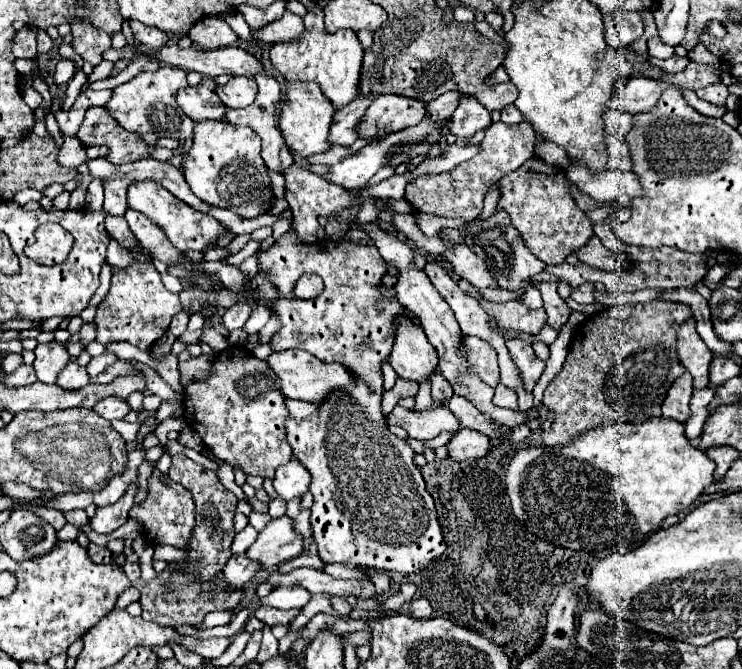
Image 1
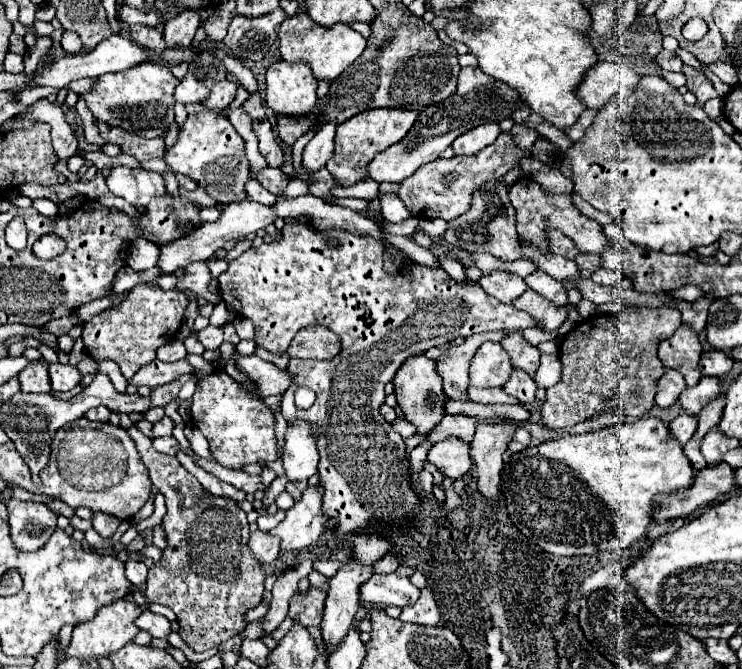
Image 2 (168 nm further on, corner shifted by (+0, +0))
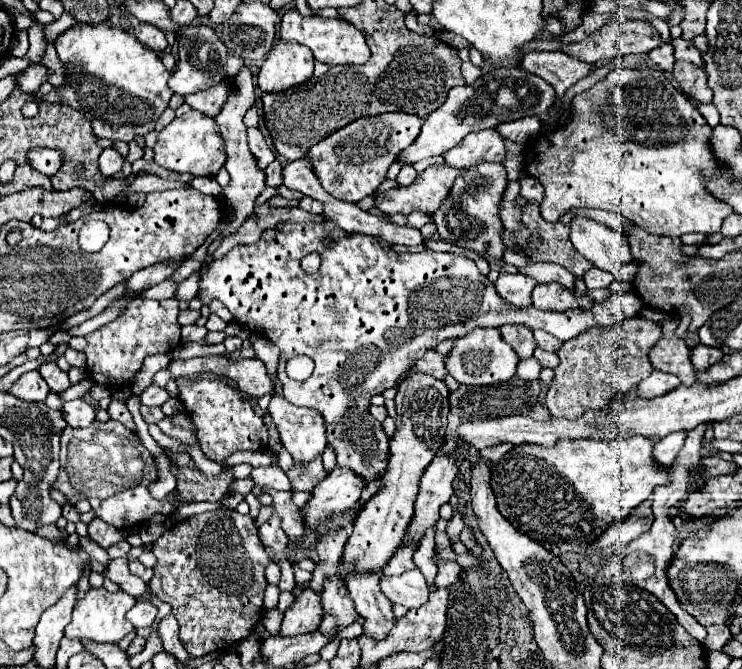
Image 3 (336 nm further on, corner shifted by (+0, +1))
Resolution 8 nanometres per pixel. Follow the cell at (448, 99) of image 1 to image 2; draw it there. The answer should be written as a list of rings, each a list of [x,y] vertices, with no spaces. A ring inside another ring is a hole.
[[[462,68],[460,76],[458,76],[458,90],[456,90],[456,94],[464,96],[464,94],[468,94],[472,90],[488,86],[490,82],[496,82],[496,80],[490,78],[484,72],[480,72],[480,68]]]

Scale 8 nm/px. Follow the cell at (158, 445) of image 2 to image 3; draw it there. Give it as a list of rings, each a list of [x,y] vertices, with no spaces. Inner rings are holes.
[[[268,465],[268,467],[254,467],[252,475],[254,483],[258,487],[272,487],[274,491],[288,491],[290,483],[286,473],[278,465]]]

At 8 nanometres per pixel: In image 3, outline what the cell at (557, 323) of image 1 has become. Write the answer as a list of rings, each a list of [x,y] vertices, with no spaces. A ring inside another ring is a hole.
[[[528,263],[524,267],[518,269],[524,275],[534,277],[538,283],[560,283],[564,287],[574,287],[574,275],[570,271],[566,271],[564,267],[560,267],[558,263]]]

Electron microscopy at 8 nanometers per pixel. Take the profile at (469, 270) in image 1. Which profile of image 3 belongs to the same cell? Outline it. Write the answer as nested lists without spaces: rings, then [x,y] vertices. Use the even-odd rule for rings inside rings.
[[[502,273],[496,281],[496,291],[502,299],[516,307],[532,305],[532,289],[538,283],[522,273]]]

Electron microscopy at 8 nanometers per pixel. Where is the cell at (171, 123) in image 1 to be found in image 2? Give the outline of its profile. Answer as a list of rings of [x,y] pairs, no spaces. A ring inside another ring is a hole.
[[[144,62],[128,72],[100,76],[98,80],[90,92],[82,94],[96,120],[144,138],[166,136],[170,124],[174,124],[174,88],[180,82],[166,64]]]

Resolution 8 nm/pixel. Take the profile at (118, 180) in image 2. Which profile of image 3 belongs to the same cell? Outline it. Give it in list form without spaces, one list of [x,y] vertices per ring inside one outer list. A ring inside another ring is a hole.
[[[104,149],[100,155],[98,169],[104,177],[110,177],[122,169],[122,157],[116,149]]]

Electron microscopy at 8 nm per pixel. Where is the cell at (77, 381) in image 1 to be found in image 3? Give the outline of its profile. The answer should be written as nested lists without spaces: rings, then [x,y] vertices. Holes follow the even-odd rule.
[[[52,361],[52,363],[44,363],[40,369],[40,375],[42,375],[42,379],[48,383],[48,387],[50,387],[50,391],[54,391],[54,393],[58,393],[58,391],[64,391],[64,389],[68,389],[70,387],[70,381],[68,381],[68,375]]]

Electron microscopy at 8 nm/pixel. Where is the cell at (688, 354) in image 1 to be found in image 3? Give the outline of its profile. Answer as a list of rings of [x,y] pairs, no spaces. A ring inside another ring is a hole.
[[[666,317],[660,321],[662,337],[650,349],[648,359],[654,369],[676,375],[682,385],[692,385],[696,381],[696,371],[690,363],[690,349],[674,333],[676,325],[678,325],[678,317]]]

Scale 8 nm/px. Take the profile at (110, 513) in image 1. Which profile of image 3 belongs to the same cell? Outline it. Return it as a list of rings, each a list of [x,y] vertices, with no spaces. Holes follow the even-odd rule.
[[[94,519],[90,525],[88,525],[88,535],[102,547],[102,549],[108,549],[110,545],[118,543],[118,541],[124,541],[126,539],[126,531],[120,531],[108,523],[104,523],[102,519]]]

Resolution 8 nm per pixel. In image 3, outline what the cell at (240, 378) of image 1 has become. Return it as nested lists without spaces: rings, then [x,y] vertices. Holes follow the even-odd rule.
[[[176,377],[174,381],[180,391],[178,399],[184,403],[186,413],[192,417],[192,421],[196,425],[196,437],[208,459],[222,463],[226,457],[230,457],[236,451],[266,451],[268,449],[268,429],[266,429],[262,417],[258,417],[254,413],[252,405],[248,401],[244,401],[228,383],[224,383],[220,379],[192,379],[190,381],[186,377]]]

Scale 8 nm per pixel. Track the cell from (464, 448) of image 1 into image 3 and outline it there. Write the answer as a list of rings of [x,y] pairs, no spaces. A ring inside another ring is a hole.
[[[440,453],[436,455],[436,459],[432,459],[432,463],[428,465],[428,471],[424,471],[422,475],[420,493],[414,505],[414,517],[406,529],[406,535],[400,547],[408,547],[412,539],[420,543],[426,529],[438,523],[440,507],[448,503],[452,497],[452,481],[456,473],[458,473],[458,465],[454,457]]]

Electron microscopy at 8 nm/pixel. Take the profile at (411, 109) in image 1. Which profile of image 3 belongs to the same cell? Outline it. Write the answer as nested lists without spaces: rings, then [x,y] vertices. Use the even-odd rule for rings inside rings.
[[[384,113],[376,117],[356,119],[348,127],[328,135],[320,143],[312,145],[304,157],[310,159],[312,171],[320,179],[324,191],[336,199],[356,203],[368,195],[374,195],[380,183],[386,179],[388,167],[396,161],[398,153],[414,143],[422,127],[422,119],[408,113]]]

